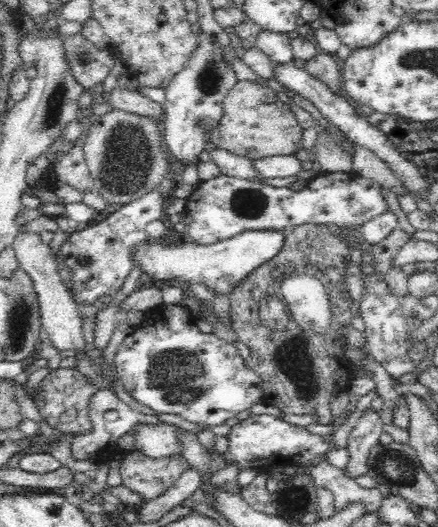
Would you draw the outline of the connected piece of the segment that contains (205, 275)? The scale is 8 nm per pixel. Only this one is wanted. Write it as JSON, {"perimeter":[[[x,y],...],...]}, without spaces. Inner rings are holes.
{"perimeter":[[[248,231],[218,241],[214,245],[182,243],[181,241],[148,243],[136,245],[134,266],[150,276],[154,284],[168,284],[171,280],[188,282],[191,285],[200,283],[212,289],[218,295],[230,295],[246,277],[259,265],[266,264],[284,247],[287,232]]]}

